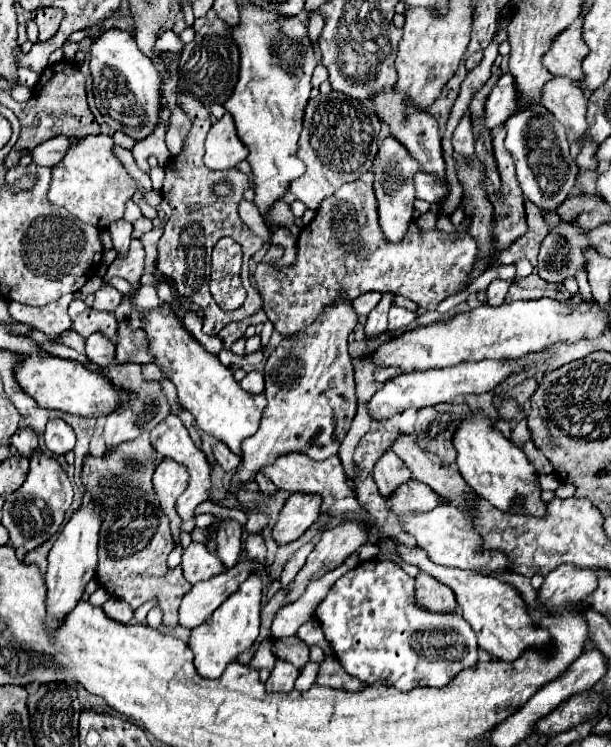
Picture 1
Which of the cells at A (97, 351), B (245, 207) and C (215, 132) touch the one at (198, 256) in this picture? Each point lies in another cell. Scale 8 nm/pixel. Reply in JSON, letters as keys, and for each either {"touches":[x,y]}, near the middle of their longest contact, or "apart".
{"A":"apart","B":{"touches":[246,224]},"C":{"touches":[204,153]}}

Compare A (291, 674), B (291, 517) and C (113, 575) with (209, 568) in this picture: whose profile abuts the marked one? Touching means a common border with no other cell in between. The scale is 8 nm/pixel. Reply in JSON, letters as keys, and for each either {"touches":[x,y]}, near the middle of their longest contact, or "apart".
{"A":"apart","B":"apart","C":{"touches":[185,576]}}

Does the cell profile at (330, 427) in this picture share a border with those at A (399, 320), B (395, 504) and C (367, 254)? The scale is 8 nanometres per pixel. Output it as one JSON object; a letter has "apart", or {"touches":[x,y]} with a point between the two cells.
{"A":"apart","B":"apart","C":{"touches":[318,315]}}

